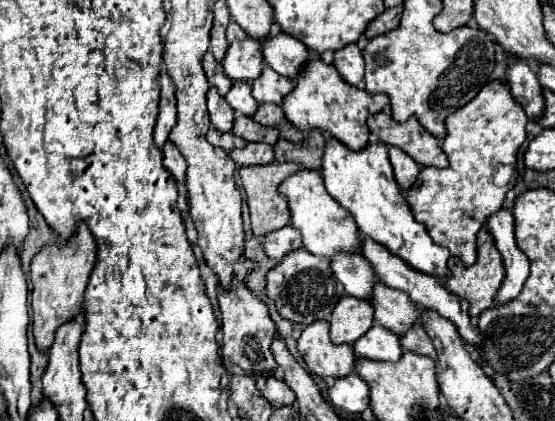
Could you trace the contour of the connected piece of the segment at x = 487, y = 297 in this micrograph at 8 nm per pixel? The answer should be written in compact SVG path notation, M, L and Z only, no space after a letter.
M482 226L482 230L478 232L478 258L476 258L476 262L472 266L464 266L462 260L458 260L458 258L452 256L448 260L448 266L452 270L452 276L444 280L444 286L450 292L458 294L460 298L468 300L470 302L470 316L478 318L480 312L484 312L486 308L490 308L494 304L494 296L496 296L496 292L498 292L498 288L500 288L502 280L504 280L502 256L498 252L496 244L494 244L494 238L492 238L488 226Z

